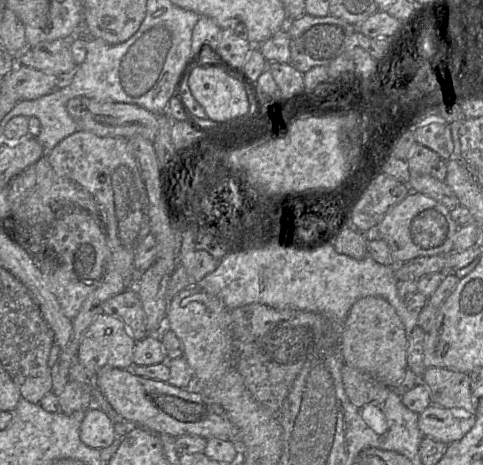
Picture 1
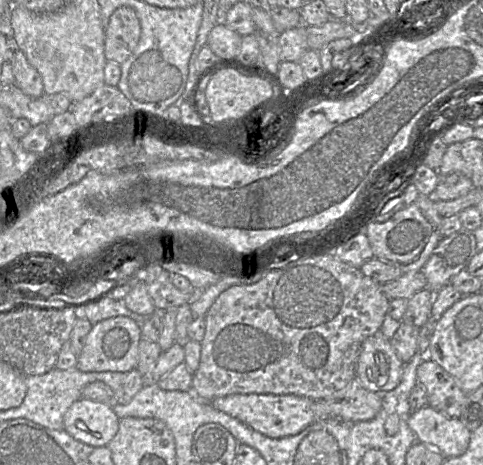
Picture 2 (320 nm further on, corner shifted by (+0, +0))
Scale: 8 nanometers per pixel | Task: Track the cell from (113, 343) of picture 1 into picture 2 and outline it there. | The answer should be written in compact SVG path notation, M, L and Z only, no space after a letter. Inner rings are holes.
M115 316L92 326L78 357L77 368L84 372L129 371L137 366L141 327L131 318Z

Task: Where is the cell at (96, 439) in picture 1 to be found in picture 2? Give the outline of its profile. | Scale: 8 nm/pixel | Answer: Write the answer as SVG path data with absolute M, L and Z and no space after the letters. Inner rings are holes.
M82 397L64 415L64 430L92 446L107 445L118 431L120 418L103 402Z

